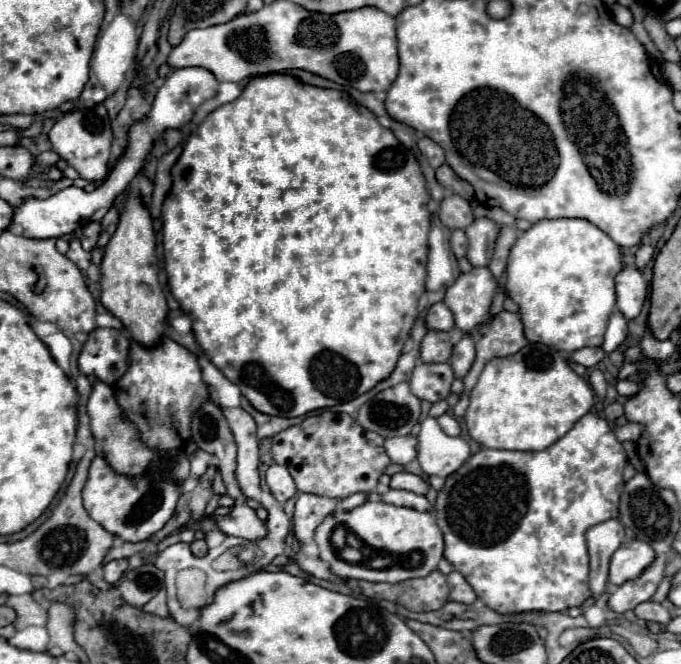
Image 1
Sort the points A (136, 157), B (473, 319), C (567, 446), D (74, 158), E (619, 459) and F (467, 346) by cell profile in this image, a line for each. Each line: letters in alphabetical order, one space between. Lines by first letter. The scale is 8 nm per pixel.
A
B
C E
D
F

